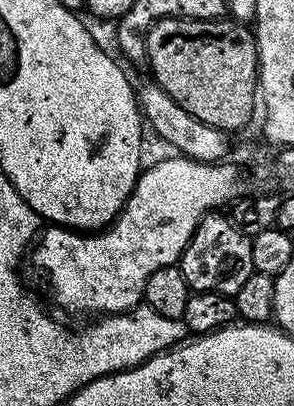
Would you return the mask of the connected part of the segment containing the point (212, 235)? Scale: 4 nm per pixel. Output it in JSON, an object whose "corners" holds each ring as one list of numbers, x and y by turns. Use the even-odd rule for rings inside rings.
{"corners":[[212,213,200,221,177,265,181,273,185,273,185,281,192,292,216,291,232,297,256,271,251,237,243,233,227,213]]}

